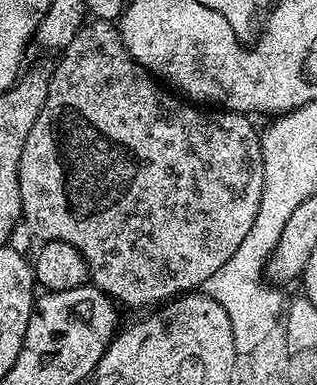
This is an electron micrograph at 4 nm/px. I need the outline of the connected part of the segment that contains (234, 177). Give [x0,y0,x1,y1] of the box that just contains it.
[19,20,263,308]

